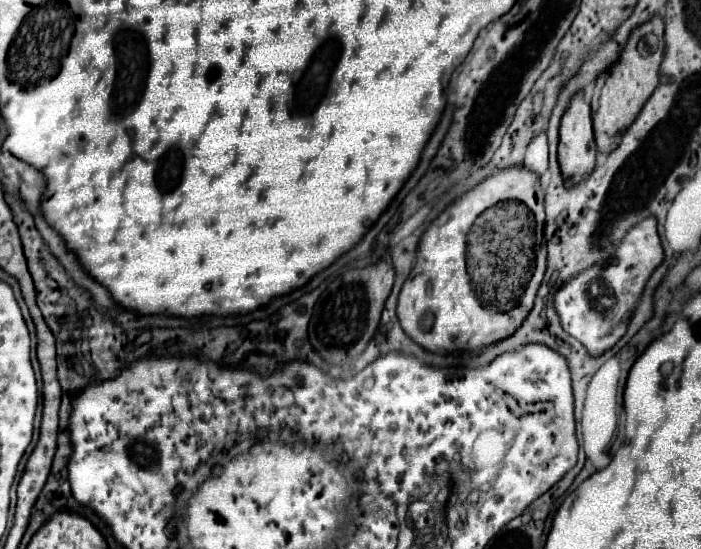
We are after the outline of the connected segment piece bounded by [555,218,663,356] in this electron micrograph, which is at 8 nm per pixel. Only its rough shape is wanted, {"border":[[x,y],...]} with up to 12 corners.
{"border":[[639,222],[609,266],[557,290],[563,328],[591,356],[613,348],[663,262]]}

